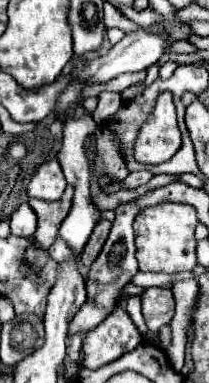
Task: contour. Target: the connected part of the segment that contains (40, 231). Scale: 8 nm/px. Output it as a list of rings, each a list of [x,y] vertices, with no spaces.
[[[68,185],[66,193],[58,201],[40,199],[28,201],[28,205],[34,209],[34,213],[38,217],[38,229],[34,233],[34,241],[40,243],[42,247],[48,249],[54,243],[54,239],[58,237],[60,223],[64,221],[64,217],[68,215],[68,211],[72,207],[72,193],[74,193],[74,189],[72,189],[72,185]]]

